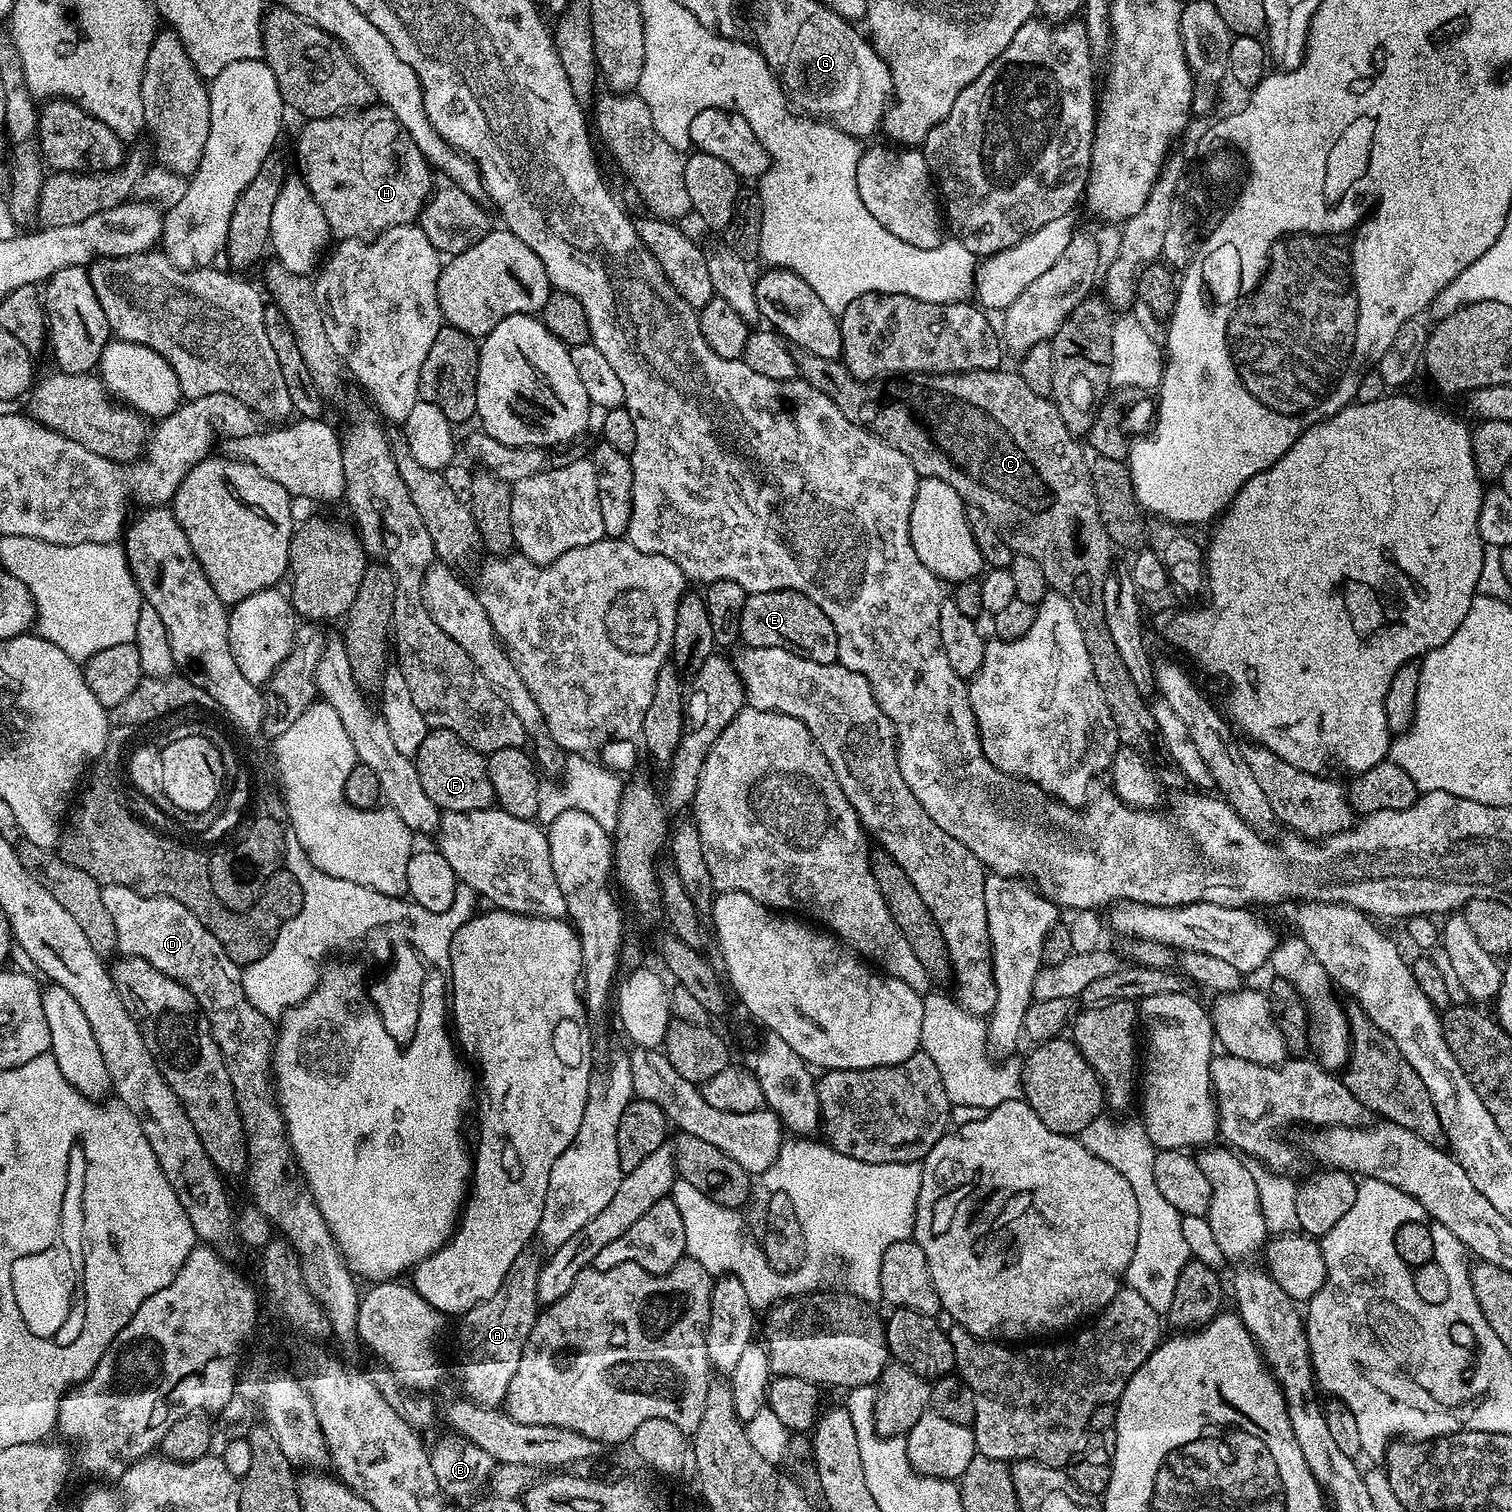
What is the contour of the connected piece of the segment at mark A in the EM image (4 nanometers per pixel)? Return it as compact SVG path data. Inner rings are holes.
M531 1254L517 1258L514 1266L510 1266L498 1294L463 1313L459 1321L460 1348L464 1351L464 1361L460 1364L460 1384L464 1387L463 1395L475 1404L499 1409L508 1399L510 1378L514 1378L518 1371L522 1350L530 1330L536 1324L536 1284L539 1282L541 1265L541 1261L536 1261Z

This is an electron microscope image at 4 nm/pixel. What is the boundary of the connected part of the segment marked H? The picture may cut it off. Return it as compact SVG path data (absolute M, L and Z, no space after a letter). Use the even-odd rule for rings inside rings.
M369 106L363 109L363 111L357 110L351 114L308 120L305 125L305 128L300 132L300 164L304 167L302 179L308 185L314 202L318 202L318 206L322 206L322 214L326 214L328 231L333 237L340 240L374 240L386 230L390 230L399 224L411 224L419 217L421 210L423 210L425 204L428 202L428 197L434 191L434 179L432 180L433 169L430 167L429 160L422 154L422 150L418 150L418 146L414 142L412 135L396 121L394 114L389 108Z

